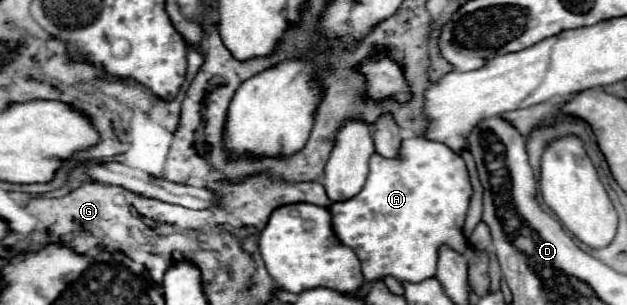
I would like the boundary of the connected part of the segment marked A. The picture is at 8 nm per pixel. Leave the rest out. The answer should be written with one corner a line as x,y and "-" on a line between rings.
422,137
404,139
400,151
394,159
386,159
374,153
368,161
368,179
354,199
338,201
330,205
334,235
350,247
362,263
362,273
366,281
384,281
384,277
394,277
400,283
418,283
434,277
438,261
438,249
442,245
452,247
458,253
468,251
462,227
472,197
470,175
466,163
460,155
454,155
450,147
436,141
426,141

